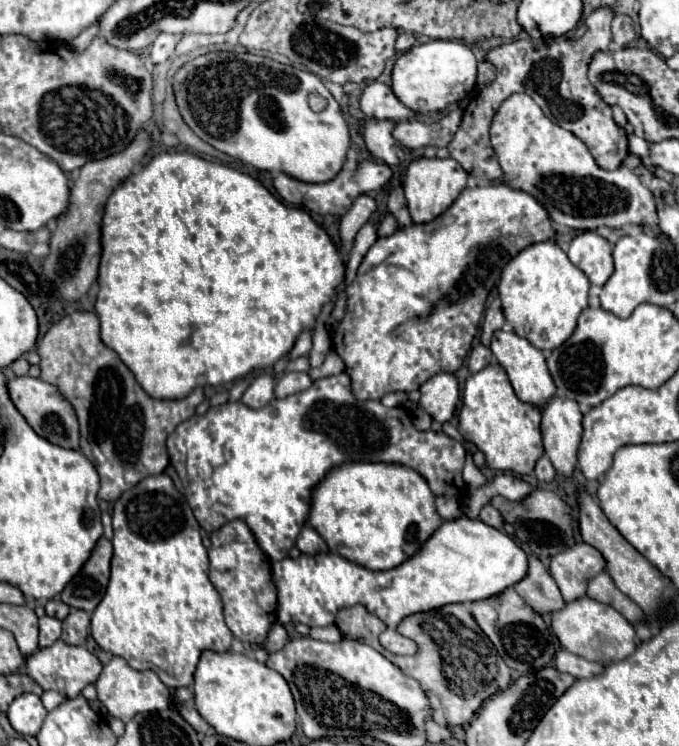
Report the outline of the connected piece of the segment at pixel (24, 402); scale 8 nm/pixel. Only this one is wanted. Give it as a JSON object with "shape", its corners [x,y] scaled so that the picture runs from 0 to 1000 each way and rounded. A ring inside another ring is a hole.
{"shape":[[[21,505],[12,511],[12,527],[21,540],[21,546],[32,554],[32,559],[41,564],[41,570],[65,588],[71,588],[80,597],[88,597],[94,602],[115,602],[115,567],[112,556],[103,546],[103,540],[88,529],[88,524],[65,513],[62,508],[50,505]]]}

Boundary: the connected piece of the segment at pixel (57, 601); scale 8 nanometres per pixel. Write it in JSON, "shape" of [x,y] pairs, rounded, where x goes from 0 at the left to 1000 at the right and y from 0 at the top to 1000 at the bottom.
{"shape":[[[80,800],[80,803],[74,803],[68,811],[68,824],[74,824],[74,827],[85,827],[88,832],[100,824],[100,819],[103,819],[103,814],[88,803],[88,800]]]}

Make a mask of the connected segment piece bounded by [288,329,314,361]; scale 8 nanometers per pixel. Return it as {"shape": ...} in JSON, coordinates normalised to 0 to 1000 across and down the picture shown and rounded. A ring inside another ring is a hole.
{"shape":[[[448,441],[448,444],[442,446],[442,452],[436,454],[430,471],[424,473],[424,481],[427,481],[427,484],[454,476],[454,471],[457,471],[457,465],[459,465],[459,449],[462,449],[462,441]]]}

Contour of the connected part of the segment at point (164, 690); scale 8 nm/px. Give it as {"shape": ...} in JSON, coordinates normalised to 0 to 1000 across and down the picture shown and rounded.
{"shape":[[[165,881],[159,891],[153,891],[144,913],[144,937],[153,942],[159,950],[162,961],[174,961],[183,969],[189,969],[197,958],[212,956],[212,953],[239,953],[250,945],[250,926],[247,921],[233,910],[227,899],[200,899],[194,897],[186,883],[180,881]]]}

